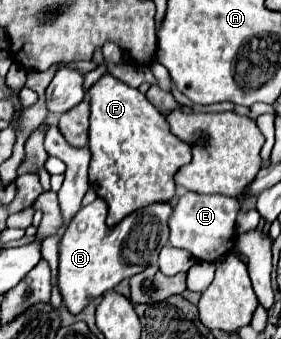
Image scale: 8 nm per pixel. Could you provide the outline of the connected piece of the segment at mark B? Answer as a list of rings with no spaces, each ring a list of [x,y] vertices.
[[[97,198],[81,208],[67,226],[59,244],[59,290],[69,312],[79,314],[91,300],[113,290],[123,278],[143,272],[147,266],[157,264],[161,248],[169,242],[169,216],[173,214],[171,202],[153,202],[125,216],[119,224],[107,226],[107,202]]]

